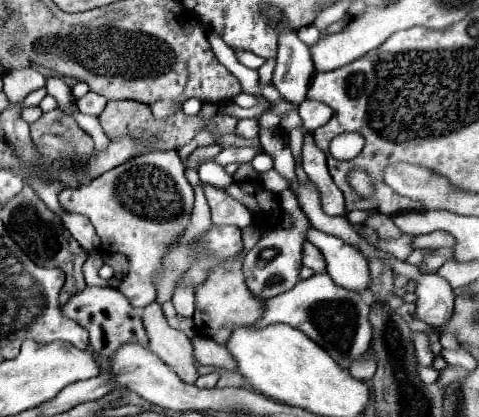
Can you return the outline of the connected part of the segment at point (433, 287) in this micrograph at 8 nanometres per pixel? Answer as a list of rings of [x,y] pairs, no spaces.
[[[421,274],[417,282],[417,316],[429,326],[441,326],[453,312],[453,288],[437,274]]]

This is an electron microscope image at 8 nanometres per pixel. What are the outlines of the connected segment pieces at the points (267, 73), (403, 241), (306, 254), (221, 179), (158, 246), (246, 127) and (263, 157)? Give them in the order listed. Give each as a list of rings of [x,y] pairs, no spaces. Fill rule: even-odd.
[[[267,60],[261,68],[259,68],[259,80],[261,80],[261,84],[271,84],[271,80],[273,80],[273,68],[275,68],[275,60]]]
[[[403,234],[401,238],[395,240],[379,240],[377,246],[385,252],[391,252],[399,260],[407,260],[407,256],[413,252],[413,240],[415,240],[413,234]]]
[[[305,242],[305,248],[303,248],[303,264],[307,268],[311,268],[313,272],[325,272],[325,258],[323,258],[323,254],[311,242]]]
[[[209,160],[204,162],[198,169],[200,181],[203,183],[212,184],[218,188],[226,188],[234,180],[228,175],[222,166]]]
[[[149,152],[143,156],[131,158],[129,162],[101,174],[87,186],[63,188],[59,200],[67,212],[85,214],[91,220],[97,236],[101,238],[101,250],[109,254],[119,252],[129,258],[129,276],[121,282],[119,292],[125,294],[133,306],[139,306],[139,308],[145,308],[151,302],[155,302],[157,286],[153,282],[153,276],[163,270],[165,252],[179,240],[193,212],[193,188],[185,178],[185,166],[179,154],[177,152]]]
[[[255,118],[253,120],[239,120],[235,134],[241,138],[255,138],[259,134],[259,122]]]
[[[261,152],[253,158],[252,166],[257,173],[261,174],[273,168],[273,159],[267,153]]]

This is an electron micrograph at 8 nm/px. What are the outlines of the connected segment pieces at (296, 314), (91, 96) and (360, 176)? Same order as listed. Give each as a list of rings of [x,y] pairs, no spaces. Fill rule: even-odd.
[[[313,274],[313,278],[299,280],[293,290],[283,292],[281,296],[269,298],[263,320],[255,326],[267,326],[275,322],[289,324],[301,330],[305,336],[313,338],[329,356],[343,368],[349,370],[351,362],[367,352],[371,342],[371,324],[369,324],[371,306],[361,298],[359,292],[337,286],[329,274]]]
[[[87,92],[83,98],[77,100],[77,108],[81,114],[89,114],[89,116],[99,116],[103,112],[107,104],[107,98],[95,92]]]
[[[353,168],[349,174],[347,174],[347,180],[349,180],[349,186],[361,196],[361,198],[371,198],[373,196],[373,180],[371,180],[371,176],[363,170],[359,170],[359,168]]]

